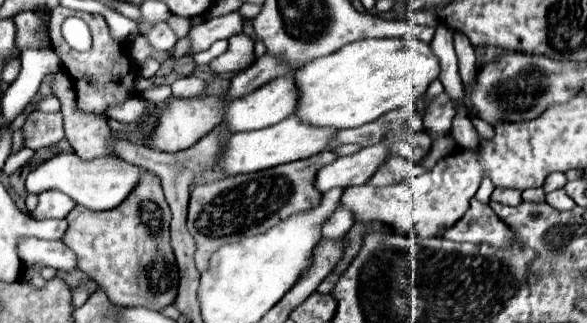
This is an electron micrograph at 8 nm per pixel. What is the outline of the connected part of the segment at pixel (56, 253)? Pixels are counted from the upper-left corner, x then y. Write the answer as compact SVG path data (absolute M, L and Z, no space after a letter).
M26 238L18 244L18 254L26 266L40 262L44 266L52 266L64 272L70 272L76 268L74 252L62 240Z

